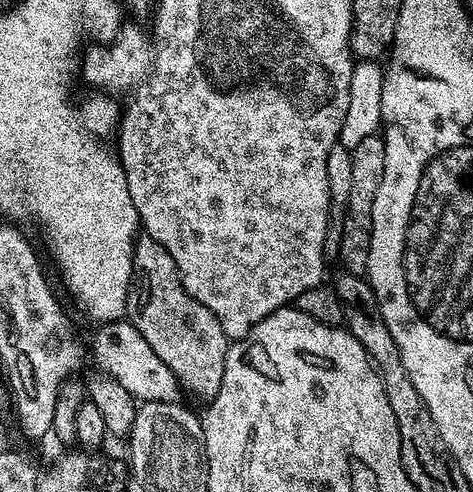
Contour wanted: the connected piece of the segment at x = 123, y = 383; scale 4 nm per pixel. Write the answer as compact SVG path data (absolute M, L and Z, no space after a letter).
M125 319L121 321L108 321L97 326L98 334L94 337L94 361L101 372L107 373L124 391L134 397L135 402L143 401L173 401L179 400L180 386L172 371L148 347L144 335L132 327L132 323Z

